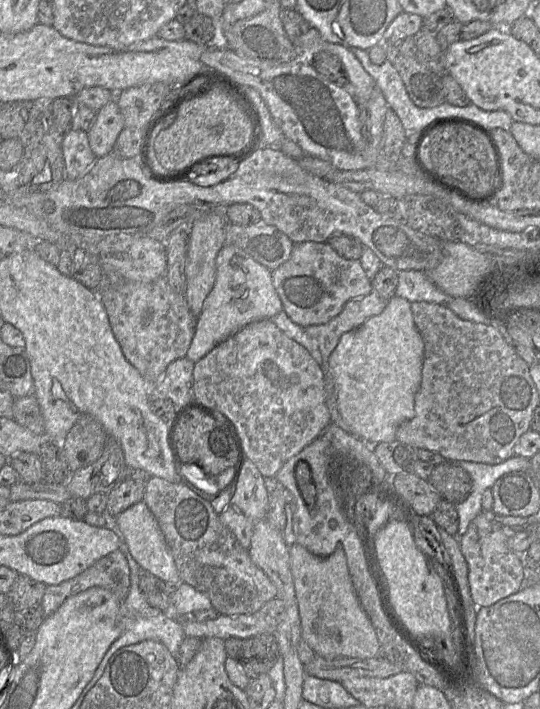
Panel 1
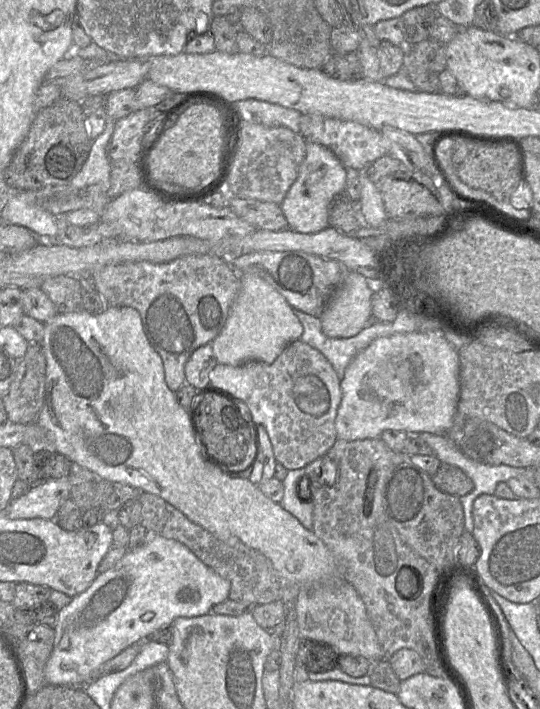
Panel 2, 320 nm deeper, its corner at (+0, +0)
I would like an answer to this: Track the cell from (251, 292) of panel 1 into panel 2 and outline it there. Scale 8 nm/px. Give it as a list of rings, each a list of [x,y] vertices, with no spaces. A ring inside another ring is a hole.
[[[239,274],[240,290],[234,300],[226,323],[211,342],[219,364],[242,366],[251,361],[270,364],[292,342],[299,340],[303,325],[283,295],[255,274]]]

